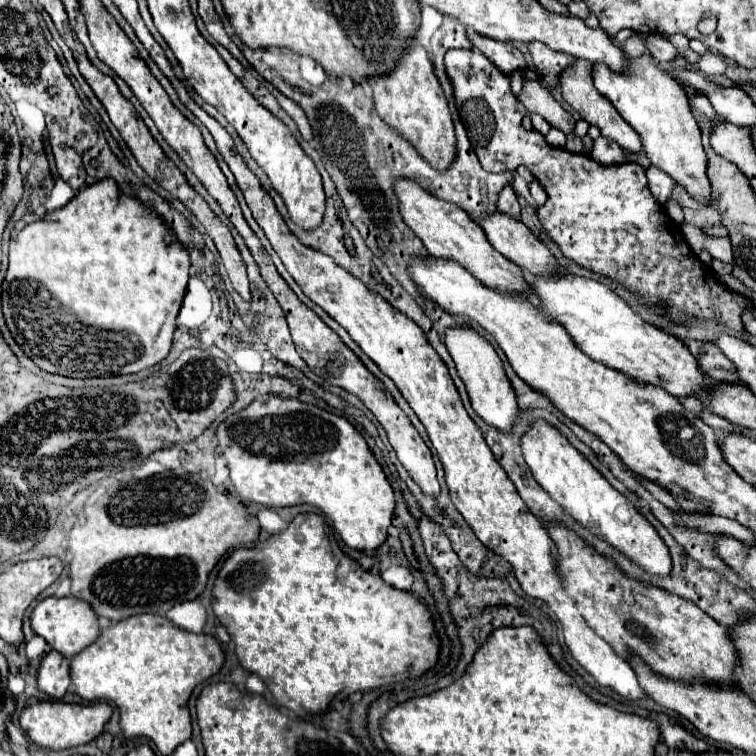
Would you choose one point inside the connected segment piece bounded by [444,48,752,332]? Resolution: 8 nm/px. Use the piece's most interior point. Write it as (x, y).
(604, 218)

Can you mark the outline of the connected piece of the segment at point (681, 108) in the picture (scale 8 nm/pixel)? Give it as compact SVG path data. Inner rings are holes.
M644 52L638 58L628 58L628 66L630 68L626 74L614 74L606 64L594 64L594 86L640 134L644 154L648 156L650 164L670 174L688 190L688 194L704 204L710 204L712 196L706 178L706 154L700 140L700 128L690 112L684 88L668 72L658 68L650 52Z

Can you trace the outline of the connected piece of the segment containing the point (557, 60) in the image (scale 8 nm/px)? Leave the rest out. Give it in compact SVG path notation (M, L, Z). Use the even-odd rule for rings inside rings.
M528 42L528 50L532 54L532 62L536 66L536 72L554 88L560 84L560 74L566 66L570 66L574 62L574 58L570 58L570 54L552 50L550 46L546 46L544 42Z

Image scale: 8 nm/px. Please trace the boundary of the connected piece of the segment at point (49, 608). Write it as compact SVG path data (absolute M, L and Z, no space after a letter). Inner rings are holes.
M54 596L44 598L32 610L30 622L32 622L32 630L38 636L42 636L52 646L52 650L60 652L66 658L76 656L80 650L90 646L98 638L98 634L100 634L98 616L90 610L90 606L86 606L86 602L78 602L76 598L70 598L70 596L64 596L64 598L54 598Z

